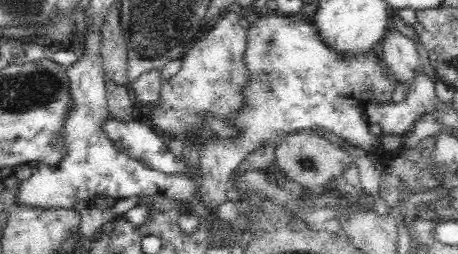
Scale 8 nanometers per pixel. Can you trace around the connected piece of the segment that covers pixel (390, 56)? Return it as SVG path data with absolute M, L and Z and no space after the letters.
M392 26L384 36L384 42L382 42L383 62L402 82L414 80L421 70L418 65L420 56L416 47L416 43L396 31Z

